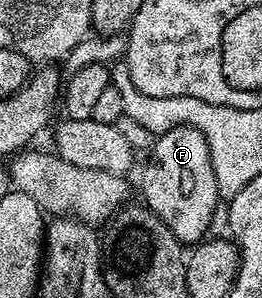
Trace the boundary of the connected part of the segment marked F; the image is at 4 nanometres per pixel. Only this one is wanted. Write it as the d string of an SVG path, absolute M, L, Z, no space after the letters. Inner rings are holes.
M181 125L159 135L149 150L149 156L151 158L143 169L142 200L148 209L164 221L165 226L180 243L187 247L194 246L208 236L207 228L215 217L215 208L221 204L217 179L214 178L213 167L210 165L210 148L206 145L201 131Z

